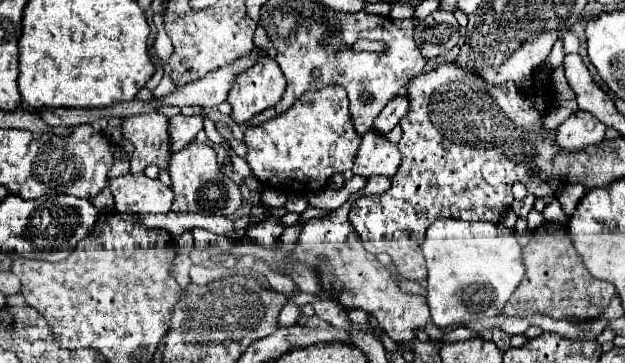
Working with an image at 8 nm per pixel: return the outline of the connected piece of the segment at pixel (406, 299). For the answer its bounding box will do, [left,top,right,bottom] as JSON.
[292,178,430,340]

